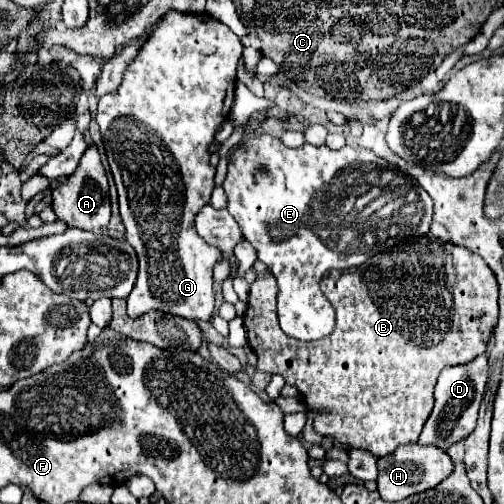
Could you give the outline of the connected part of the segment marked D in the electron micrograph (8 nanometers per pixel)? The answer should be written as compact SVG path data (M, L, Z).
M476 357L474 361L466 363L466 365L456 365L456 367L446 367L440 377L438 377L438 385L436 385L436 403L434 409L422 429L420 435L420 445L434 445L442 451L446 451L448 447L460 443L462 439L466 439L468 435L474 433L476 429L476 419L478 419L478 407L484 395L484 387L488 381L488 361L486 357Z

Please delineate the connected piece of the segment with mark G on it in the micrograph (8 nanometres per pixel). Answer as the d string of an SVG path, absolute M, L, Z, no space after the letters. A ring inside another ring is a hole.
M168 13L152 29L136 59L124 71L124 79L114 95L98 101L96 121L110 171L118 187L120 217L126 227L126 241L138 255L138 277L128 295L128 315L140 317L150 309L168 311L184 319L210 321L214 311L214 265L222 261L222 251L206 245L194 229L196 213L210 201L216 169L210 165L210 147L226 121L236 89L236 67L242 55L240 39L224 23L210 15Z

